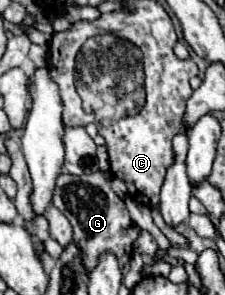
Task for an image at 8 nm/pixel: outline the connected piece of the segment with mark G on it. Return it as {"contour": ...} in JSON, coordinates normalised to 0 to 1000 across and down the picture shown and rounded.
{"contour":[[[284,583],[249,617],[231,692],[311,746],[329,773],[329,827],[364,847],[382,915],[409,915],[436,895],[436,868],[453,854],[507,854],[533,881],[533,902],[560,895],[587,868],[587,827],[631,786],[578,746],[542,671],[516,664],[516,651],[489,637],[489,603],[498,597],[480,583],[418,583],[373,597],[320,597]]]}

